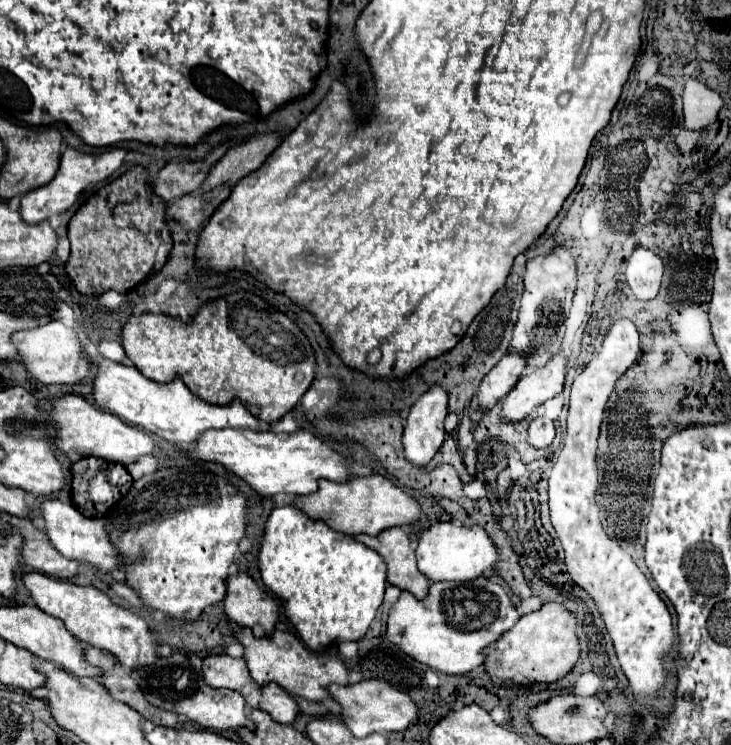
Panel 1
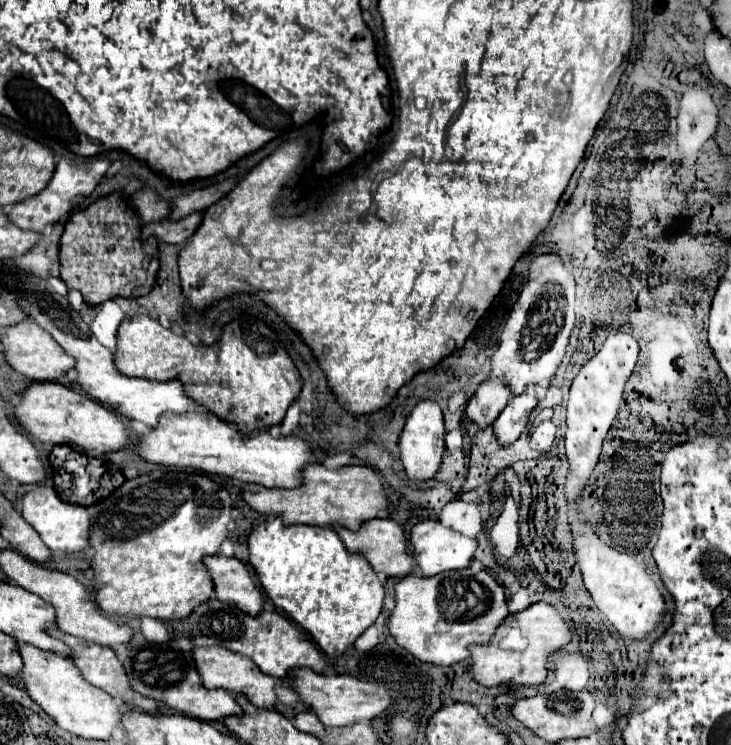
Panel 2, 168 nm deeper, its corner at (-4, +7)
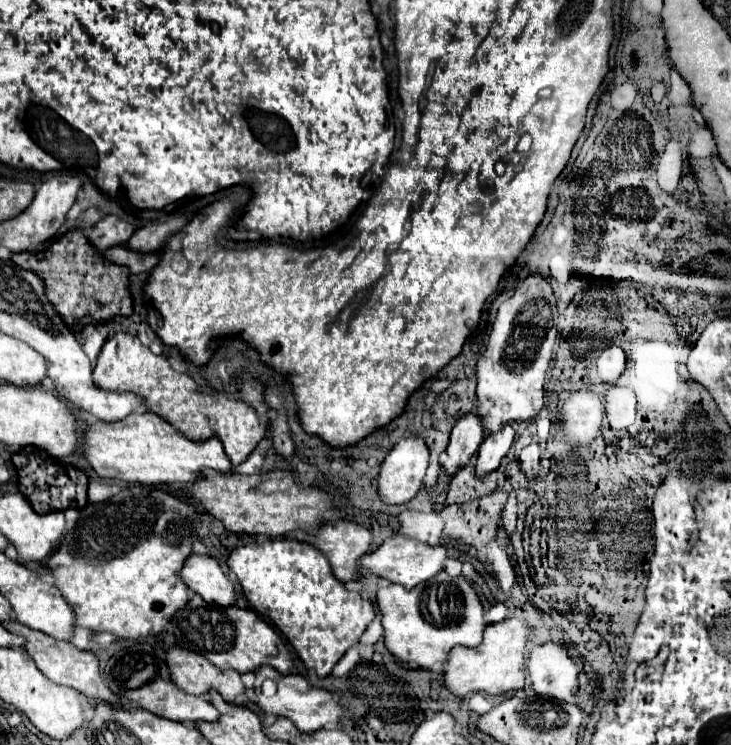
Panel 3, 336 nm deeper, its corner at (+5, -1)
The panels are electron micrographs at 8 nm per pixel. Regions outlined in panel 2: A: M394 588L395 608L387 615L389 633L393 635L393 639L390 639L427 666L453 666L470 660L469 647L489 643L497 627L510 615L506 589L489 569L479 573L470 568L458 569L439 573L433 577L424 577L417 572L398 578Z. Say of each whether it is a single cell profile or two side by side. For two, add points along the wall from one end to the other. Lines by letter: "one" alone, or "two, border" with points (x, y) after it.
A: one

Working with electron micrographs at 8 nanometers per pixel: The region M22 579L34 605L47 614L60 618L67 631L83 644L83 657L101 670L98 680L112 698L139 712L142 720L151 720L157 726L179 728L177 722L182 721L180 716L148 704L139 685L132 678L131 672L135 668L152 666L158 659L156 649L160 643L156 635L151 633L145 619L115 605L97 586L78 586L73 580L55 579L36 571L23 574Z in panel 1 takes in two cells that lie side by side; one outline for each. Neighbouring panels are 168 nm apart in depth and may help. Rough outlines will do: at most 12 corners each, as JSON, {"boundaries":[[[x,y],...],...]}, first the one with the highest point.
{"boundaries":[[[36,571],[34,605],[128,672],[158,659],[145,619],[99,587]],[[86,645],[112,698],[157,726],[179,728],[180,716],[148,704],[132,673],[110,652]]]}

